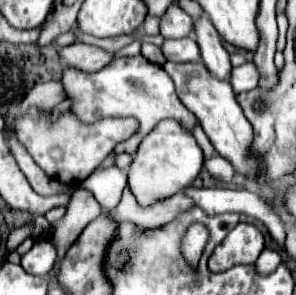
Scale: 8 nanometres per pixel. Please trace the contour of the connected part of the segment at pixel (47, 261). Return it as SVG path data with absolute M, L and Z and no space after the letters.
M38 240L34 246L22 256L22 268L28 274L46 276L56 262L56 248L48 240Z

